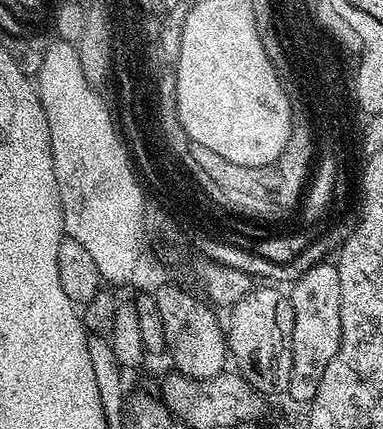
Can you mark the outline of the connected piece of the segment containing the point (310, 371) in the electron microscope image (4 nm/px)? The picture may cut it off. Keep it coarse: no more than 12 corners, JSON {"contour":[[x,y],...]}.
{"contour":[[331,260],[291,282],[286,397],[311,403],[342,343]]}

